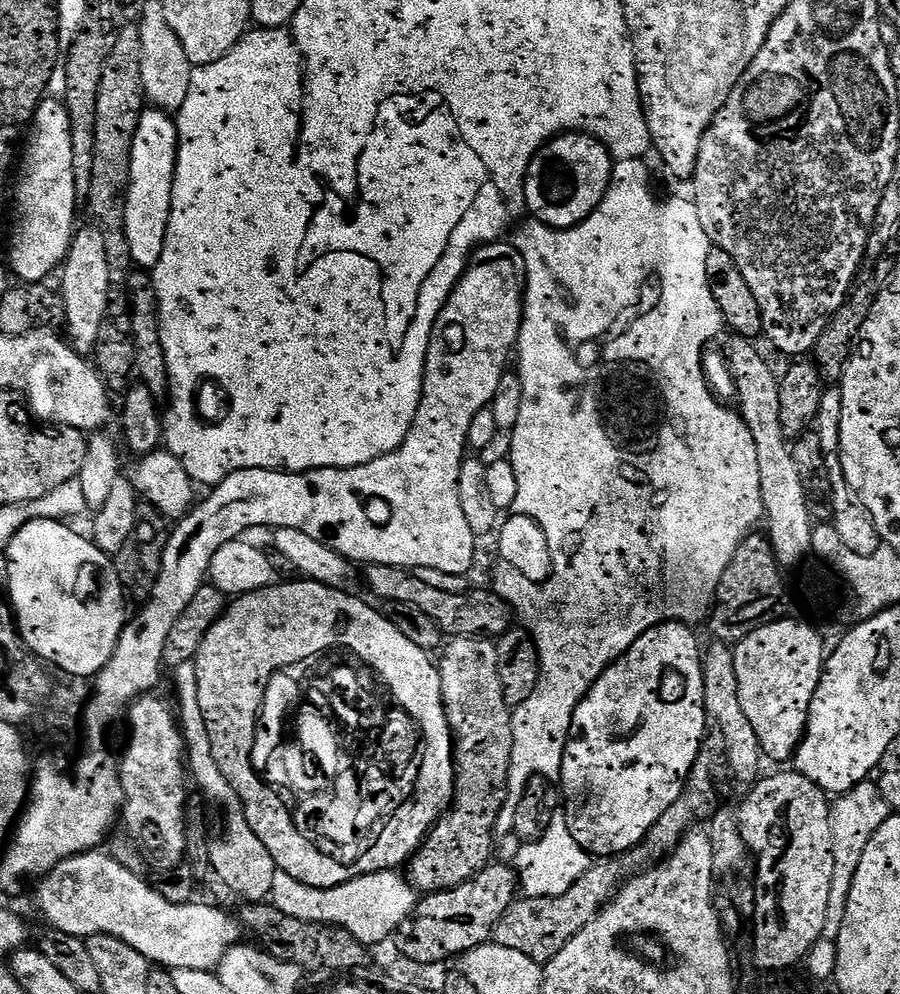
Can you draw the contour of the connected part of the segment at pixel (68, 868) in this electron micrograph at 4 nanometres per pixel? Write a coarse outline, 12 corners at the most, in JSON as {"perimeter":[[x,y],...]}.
{"perimeter":[[104,850],[36,888],[68,938],[113,936],[165,970],[219,969],[242,925],[166,902]]}

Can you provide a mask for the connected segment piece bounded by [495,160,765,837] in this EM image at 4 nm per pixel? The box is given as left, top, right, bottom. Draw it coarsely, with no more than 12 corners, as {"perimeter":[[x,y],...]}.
{"perimeter":[[691,199],[528,218],[511,511],[550,542],[515,829],[765,519]]}

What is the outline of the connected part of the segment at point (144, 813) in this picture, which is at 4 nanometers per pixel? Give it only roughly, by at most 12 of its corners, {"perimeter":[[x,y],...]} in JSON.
{"perimeter":[[132,701],[122,824],[157,873],[185,859],[177,717]]}

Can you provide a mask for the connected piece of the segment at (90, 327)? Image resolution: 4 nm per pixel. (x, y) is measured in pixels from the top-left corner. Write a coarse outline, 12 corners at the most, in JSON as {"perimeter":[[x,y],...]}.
{"perimeter":[[100,229],[75,233],[58,295],[88,358],[114,291]]}

